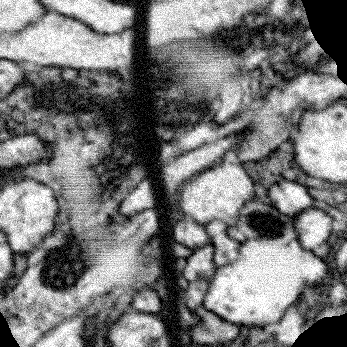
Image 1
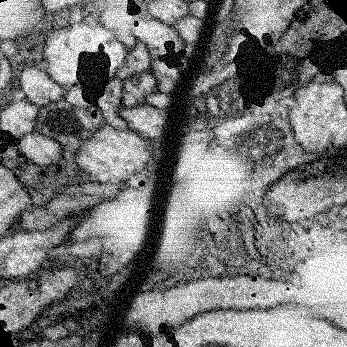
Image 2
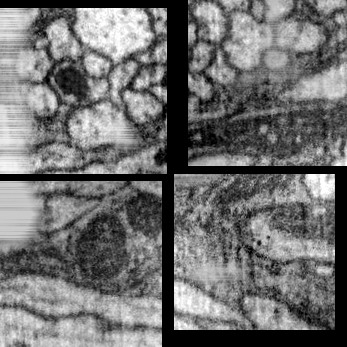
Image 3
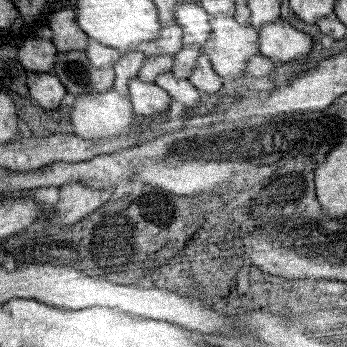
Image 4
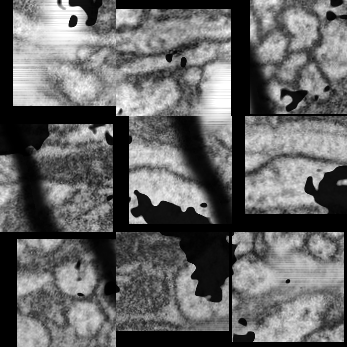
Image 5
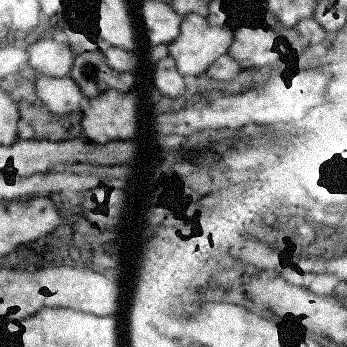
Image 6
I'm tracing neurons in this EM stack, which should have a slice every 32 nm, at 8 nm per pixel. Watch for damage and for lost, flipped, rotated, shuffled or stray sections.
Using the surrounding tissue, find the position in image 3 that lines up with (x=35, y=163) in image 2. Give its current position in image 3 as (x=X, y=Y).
(x=36, y=114)

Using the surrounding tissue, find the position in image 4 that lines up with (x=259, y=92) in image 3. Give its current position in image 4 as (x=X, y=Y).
(x=245, y=100)

